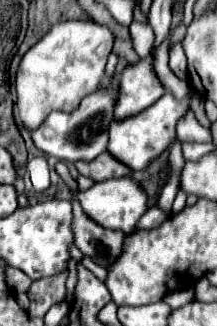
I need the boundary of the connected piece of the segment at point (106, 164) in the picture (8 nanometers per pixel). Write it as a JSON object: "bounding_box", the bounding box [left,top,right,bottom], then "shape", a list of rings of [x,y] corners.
{"bounding_box":[75,153,129,183],"shape":[[[101,153],[99,157],[95,157],[95,161],[89,161],[89,163],[79,161],[79,165],[75,165],[75,167],[81,175],[93,179],[95,183],[107,181],[107,179],[113,179],[113,177],[129,175],[129,167],[125,167],[121,161],[117,161],[109,153]]]}

